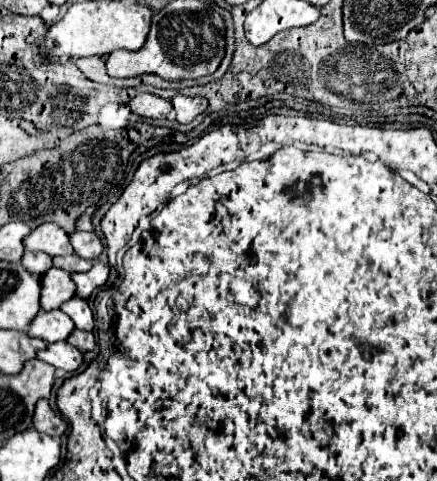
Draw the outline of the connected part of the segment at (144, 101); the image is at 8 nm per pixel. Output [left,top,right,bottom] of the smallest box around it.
[129,92,173,118]

